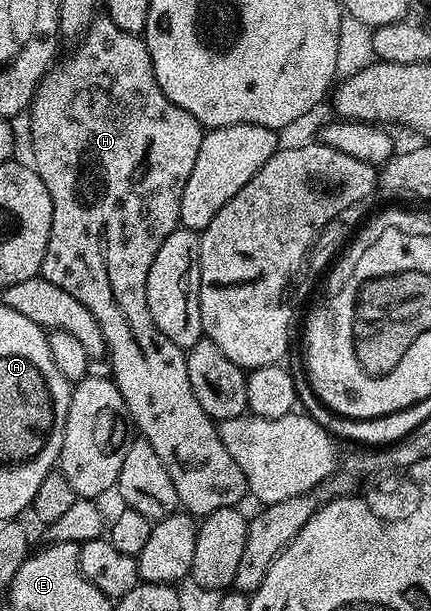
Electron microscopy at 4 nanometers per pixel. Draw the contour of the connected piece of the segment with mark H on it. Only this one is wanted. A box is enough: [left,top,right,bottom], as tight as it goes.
[27,17,247,517]

